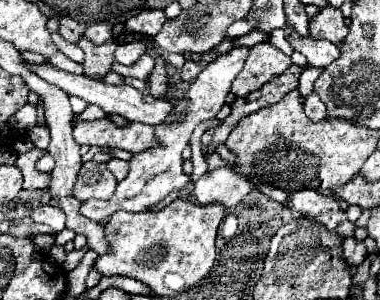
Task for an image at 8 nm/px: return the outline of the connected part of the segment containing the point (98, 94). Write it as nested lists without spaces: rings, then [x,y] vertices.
[[[23,63],[29,71],[37,73],[41,79],[45,79],[47,83],[63,89],[67,95],[75,95],[75,97],[81,97],[85,99],[87,103],[95,103],[99,105],[101,109],[105,109],[109,115],[113,113],[119,113],[123,115],[127,121],[139,121],[139,123],[145,123],[145,125],[161,125],[173,111],[173,103],[167,101],[167,99],[155,99],[151,93],[141,93],[129,85],[107,85],[99,79],[93,79],[93,77],[87,77],[87,75],[75,75],[75,73],[67,73],[55,65],[49,65],[49,63],[41,63],[41,65],[35,65],[35,63]]]

